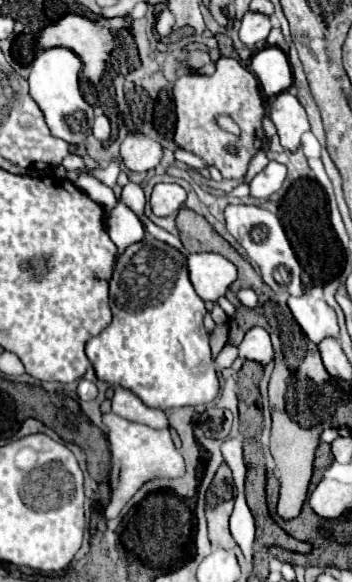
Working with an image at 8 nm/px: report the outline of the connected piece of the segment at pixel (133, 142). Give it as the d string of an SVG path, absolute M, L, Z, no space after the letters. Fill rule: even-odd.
M131 133L121 143L121 159L131 171L151 171L159 165L163 147L159 140L145 133Z

